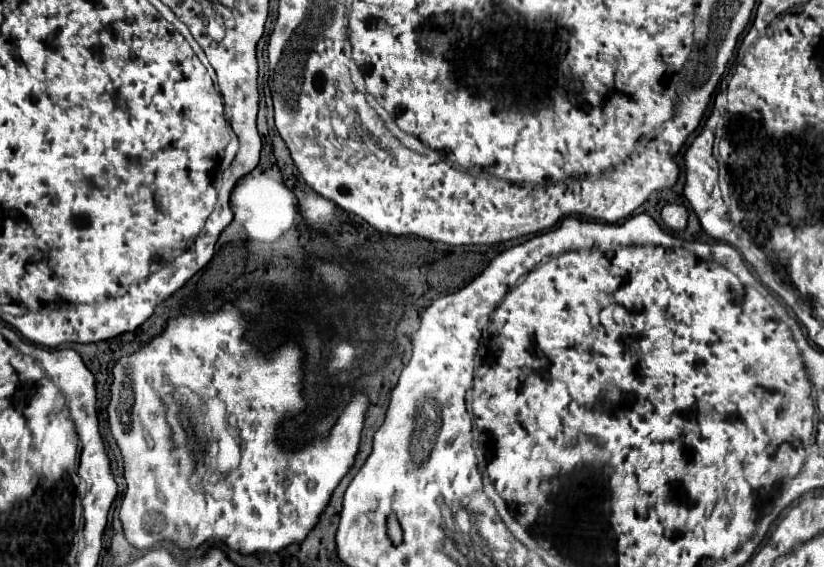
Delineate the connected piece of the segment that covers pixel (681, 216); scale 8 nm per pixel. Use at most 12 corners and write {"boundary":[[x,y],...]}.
{"boundary":[[665,205],[663,223],[673,231],[687,225],[687,209],[683,205]]}

